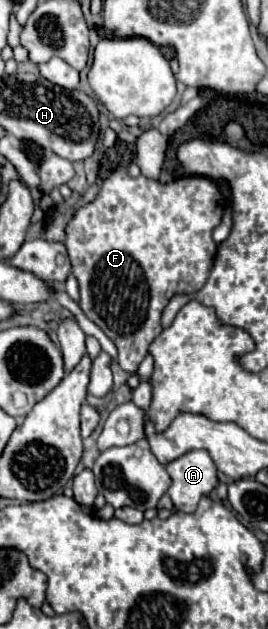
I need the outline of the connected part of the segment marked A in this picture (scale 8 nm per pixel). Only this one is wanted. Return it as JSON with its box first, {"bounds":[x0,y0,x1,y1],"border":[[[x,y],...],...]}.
{"bounds":[167,450,217,512],"border":[[[193,450],[167,464],[173,480],[167,490],[173,506],[181,512],[195,512],[199,500],[217,486],[217,468],[211,456],[203,450]]]}

